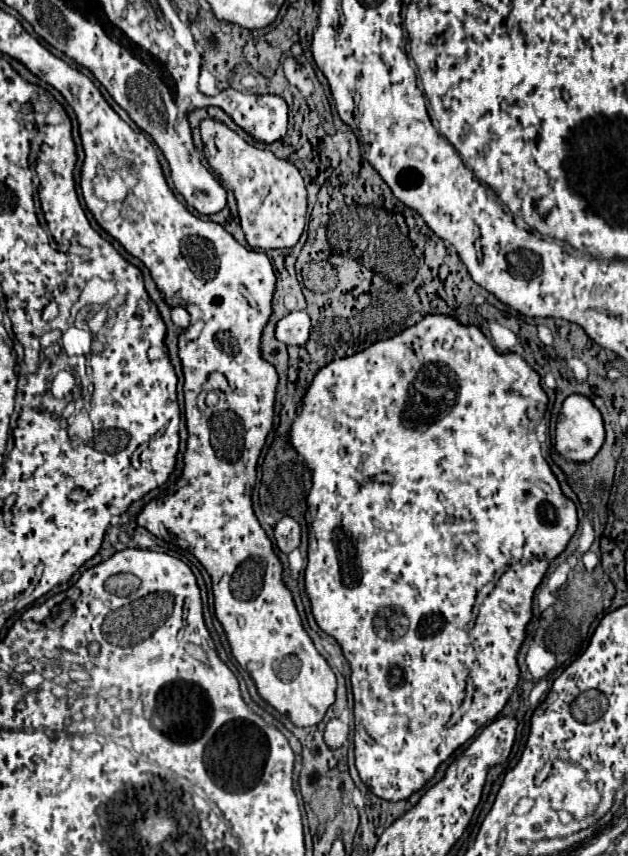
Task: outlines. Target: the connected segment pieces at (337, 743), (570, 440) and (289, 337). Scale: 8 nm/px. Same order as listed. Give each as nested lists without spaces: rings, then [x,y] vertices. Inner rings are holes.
[[[329,719],[325,725],[325,743],[333,749],[339,749],[349,735],[349,727],[347,723],[343,723],[341,719]]]
[[[569,395],[561,407],[557,427],[555,427],[555,451],[559,453],[559,457],[573,463],[587,463],[599,453],[603,441],[605,441],[605,429],[603,429],[601,413],[587,397]]]
[[[293,311],[277,323],[275,337],[285,345],[305,345],[311,331],[311,319],[307,311]]]

